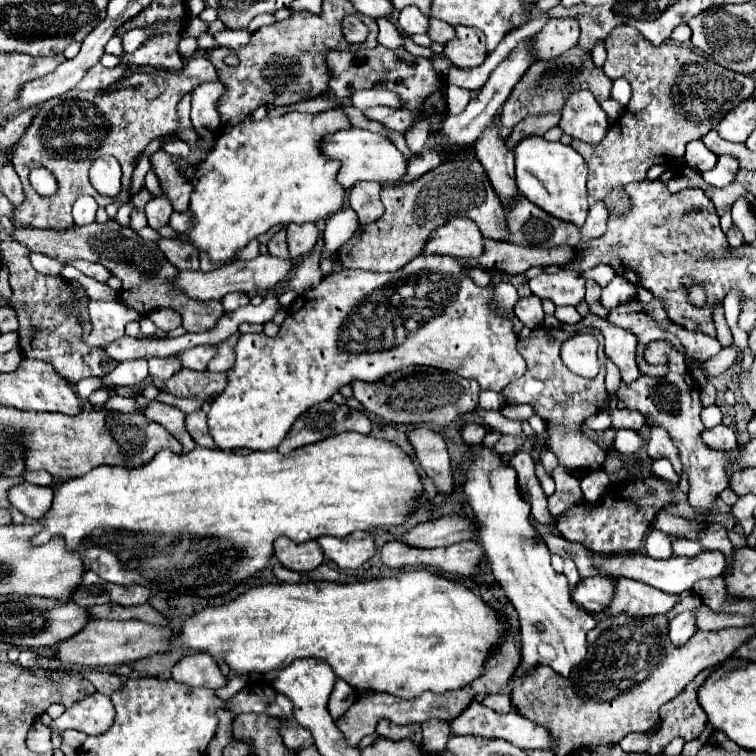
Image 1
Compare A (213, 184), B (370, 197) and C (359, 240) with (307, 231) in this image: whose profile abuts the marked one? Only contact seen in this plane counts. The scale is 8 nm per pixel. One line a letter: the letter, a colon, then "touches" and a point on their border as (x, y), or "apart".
A: touches (299, 223)
B: apart
C: apart

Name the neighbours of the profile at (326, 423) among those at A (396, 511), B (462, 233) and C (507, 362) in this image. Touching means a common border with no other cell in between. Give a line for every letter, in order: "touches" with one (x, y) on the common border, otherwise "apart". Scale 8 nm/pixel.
A: touches (321, 440)
B: apart
C: touches (298, 417)

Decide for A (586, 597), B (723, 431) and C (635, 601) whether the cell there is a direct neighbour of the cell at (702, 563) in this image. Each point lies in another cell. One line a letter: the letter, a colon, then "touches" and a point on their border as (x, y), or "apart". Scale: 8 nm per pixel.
A: touches (607, 575)
B: apart
C: touches (648, 585)

